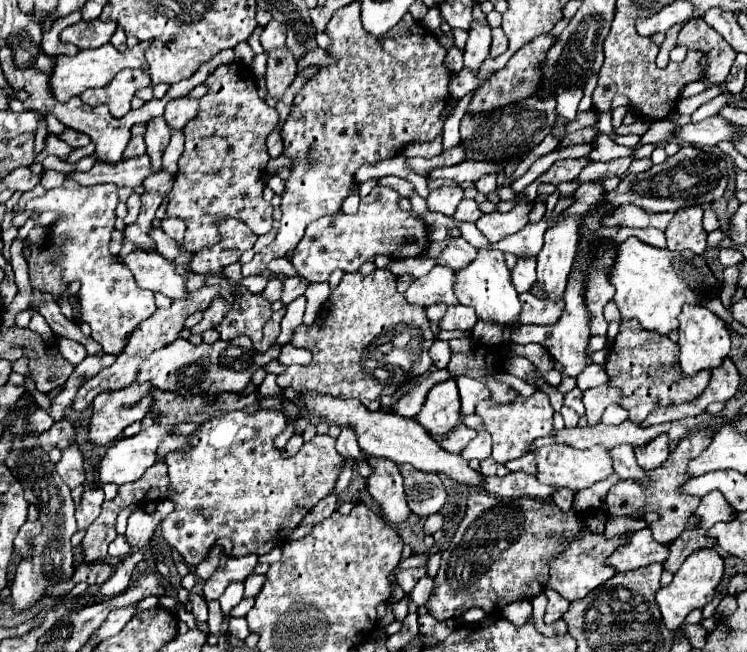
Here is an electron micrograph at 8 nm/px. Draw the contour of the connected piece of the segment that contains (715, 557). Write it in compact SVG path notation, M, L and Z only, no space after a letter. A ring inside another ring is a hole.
M701 549L701 551L695 551L693 555L689 555L685 559L685 563L681 565L681 569L675 573L673 581L665 587L659 587L655 593L665 627L669 627L671 631L677 631L681 627L681 623L685 621L685 617L689 615L689 611L697 609L697 607L701 609L705 603L709 603L717 591L721 577L723 577L723 559L715 549Z

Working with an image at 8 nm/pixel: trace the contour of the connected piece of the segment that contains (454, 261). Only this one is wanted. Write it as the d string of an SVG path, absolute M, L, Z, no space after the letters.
M457 237L447 245L447 249L443 249L443 253L437 257L437 263L447 265L453 271L461 271L461 267L467 267L475 257L477 249L469 245L463 237Z

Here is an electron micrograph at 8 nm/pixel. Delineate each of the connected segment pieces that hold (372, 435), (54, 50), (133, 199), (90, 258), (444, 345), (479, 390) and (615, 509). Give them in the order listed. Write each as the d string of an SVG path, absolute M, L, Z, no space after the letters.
M319 393L303 395L303 403L309 409L309 417L303 417L299 413L295 433L303 433L303 429L309 421L317 423L317 419L325 415L327 423L337 423L341 427L351 425L357 433L359 447L369 457L385 457L385 459L391 459L397 465L409 463L415 469L425 471L425 473L445 473L453 483L459 483L459 485L465 485L465 487L481 487L481 483L485 483L485 475L481 475L481 471L471 469L469 463L461 455L453 455L449 451L445 451L415 419L405 419L401 415L393 415L391 411L387 411L387 413L369 411L357 399L347 399L345 401L345 399L337 399L337 397L329 397L329 395L319 395Z
M75 11L75 13L67 15L67 17L55 19L53 25L51 25L51 29L49 29L49 31L43 31L43 41L41 41L43 53L47 53L47 55L61 55L61 53L75 55L79 49L77 49L75 45L71 45L71 43L63 43L63 41L59 39L59 33L61 33L63 27L73 25L73 23L77 23L77 21L81 21L81 11Z
M133 193L133 195L129 197L127 209L129 209L129 213L127 213L127 217L125 217L125 223L131 225L131 223L135 223L137 215L139 215L139 209L141 209L141 197L139 197L137 193Z
M65 179L59 187L45 191L39 197L33 197L25 203L27 213L55 211L59 217L47 227L45 251L53 259L55 267L61 271L65 283L81 281L79 301L81 301L81 319L91 328L91 337L101 343L105 353L119 355L125 347L127 335L147 317L151 317L157 307L151 291L137 287L129 267L117 261L109 253L111 233L115 231L115 207L119 203L117 187L91 185L85 187L75 179Z
M437 339L437 341L431 345L431 359L433 359L435 367L437 367L437 369L445 369L447 363L449 363L449 357L451 357L449 343Z
M457 377L457 387L461 395L461 415L471 415L475 411L477 401L489 397L489 389L481 379Z
M713 429L709 431L697 431L687 435L685 439L681 439L681 443L671 451L671 455L667 457L667 461L655 469L655 471L647 471L647 475L653 479L651 487L643 487L633 479L627 481L619 481L617 485L613 485L607 493L607 507L609 507L609 517L619 517L619 515L633 515L633 513L643 513L643 519L649 523L649 529L653 531L653 539L659 543L671 543L675 541L683 529L687 527L689 517L693 515L693 511L699 505L699 497L689 497L689 495L681 495L679 493L679 485L683 485L689 477L687 477L687 463L697 457L709 443L711 443L711 435Z

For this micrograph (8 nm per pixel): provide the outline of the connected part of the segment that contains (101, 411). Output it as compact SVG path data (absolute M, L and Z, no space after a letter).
M131 383L121 391L103 391L93 401L89 441L105 445L119 437L123 429L135 421L141 421L151 403L151 383Z

